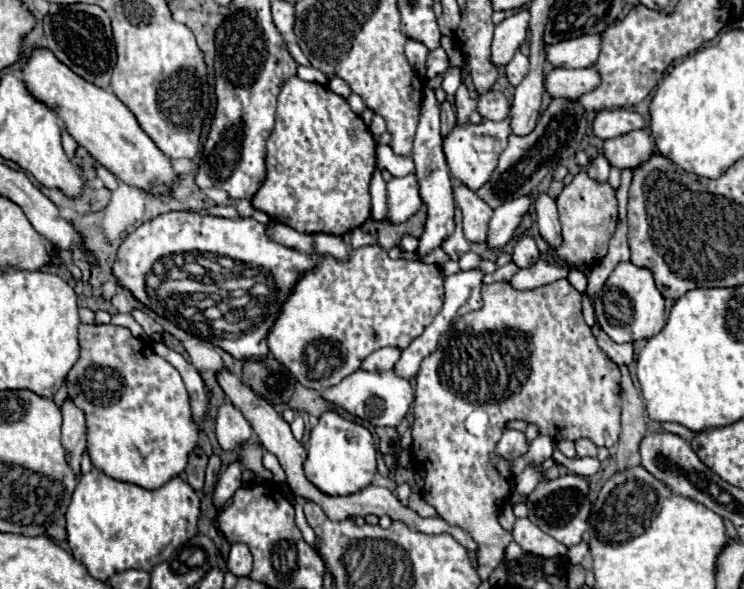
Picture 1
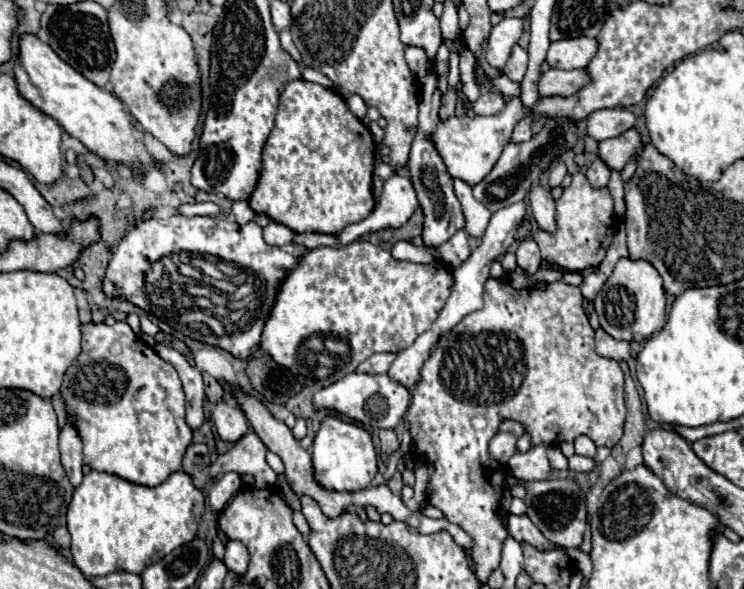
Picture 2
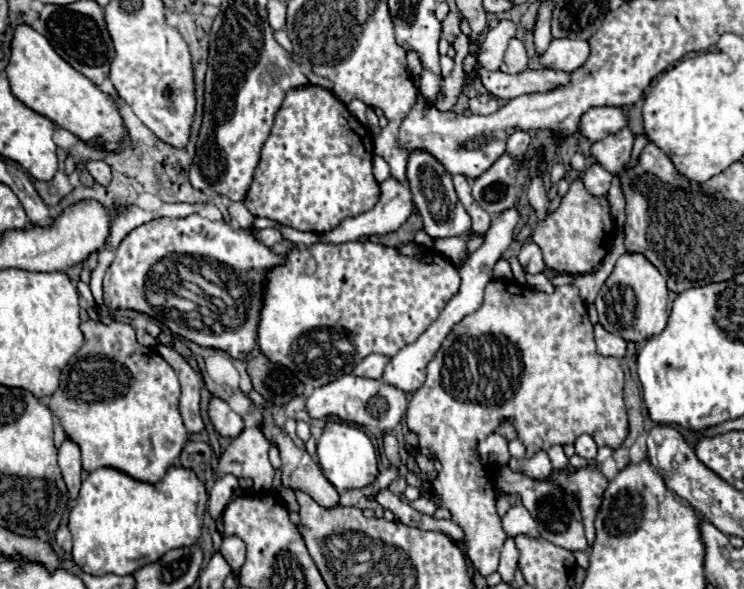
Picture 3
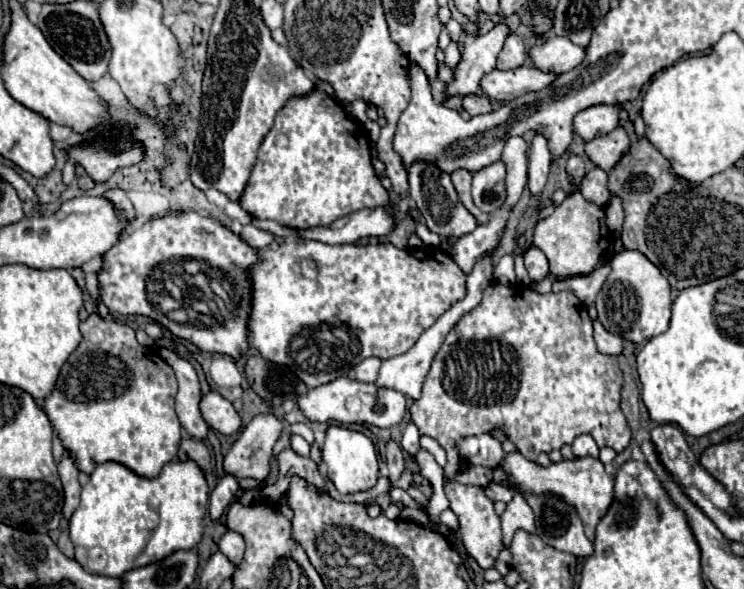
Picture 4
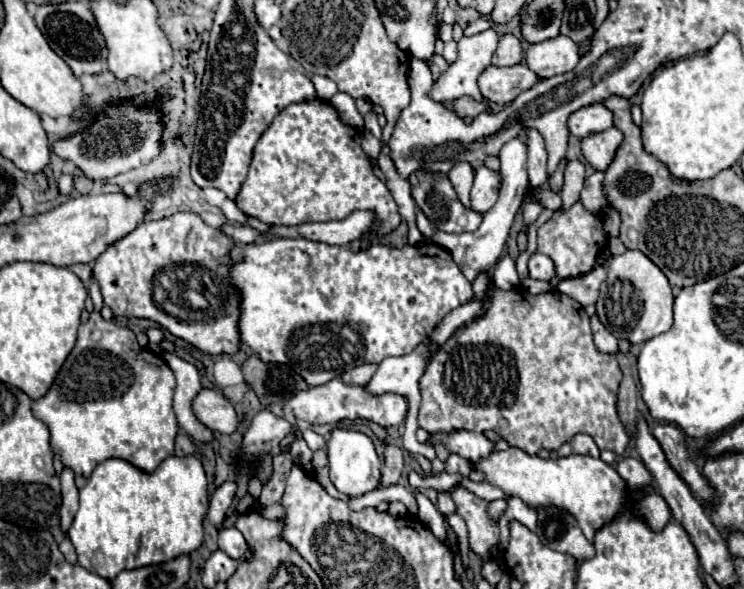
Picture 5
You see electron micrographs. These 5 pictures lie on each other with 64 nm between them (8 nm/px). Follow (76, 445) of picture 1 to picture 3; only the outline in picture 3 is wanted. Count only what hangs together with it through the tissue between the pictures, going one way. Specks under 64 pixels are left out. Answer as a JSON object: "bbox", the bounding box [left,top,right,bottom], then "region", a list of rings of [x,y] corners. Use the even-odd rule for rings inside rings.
{"bbox":[58,440,82,508],"region":[[[64,440],[64,444],[58,450],[58,466],[62,470],[68,494],[70,494],[70,502],[68,508],[72,508],[72,504],[76,504],[76,496],[80,492],[80,472],[82,472],[82,464],[80,464],[80,448],[72,442],[72,440]]]}

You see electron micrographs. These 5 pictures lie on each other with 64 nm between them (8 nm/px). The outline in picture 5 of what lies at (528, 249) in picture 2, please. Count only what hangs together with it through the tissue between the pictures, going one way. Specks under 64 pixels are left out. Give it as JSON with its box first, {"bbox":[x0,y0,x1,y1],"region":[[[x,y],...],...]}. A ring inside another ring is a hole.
{"bbox":[528,252,556,282],"region":[[[536,252],[530,256],[530,262],[528,262],[528,270],[530,270],[530,276],[536,278],[536,280],[546,280],[550,282],[554,276],[556,276],[556,270],[554,270],[554,264],[548,256]]]}

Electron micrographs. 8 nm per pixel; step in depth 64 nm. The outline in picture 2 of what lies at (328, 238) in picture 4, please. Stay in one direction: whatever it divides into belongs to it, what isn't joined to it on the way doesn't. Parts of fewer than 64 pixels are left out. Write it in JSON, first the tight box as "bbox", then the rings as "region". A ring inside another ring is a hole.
{"bbox":[336,174,418,246],"region":[[[394,174],[384,182],[382,196],[376,208],[364,220],[356,224],[348,224],[344,232],[336,234],[336,240],[344,246],[372,232],[382,232],[386,228],[400,228],[412,216],[416,206],[418,200],[410,178]]]}

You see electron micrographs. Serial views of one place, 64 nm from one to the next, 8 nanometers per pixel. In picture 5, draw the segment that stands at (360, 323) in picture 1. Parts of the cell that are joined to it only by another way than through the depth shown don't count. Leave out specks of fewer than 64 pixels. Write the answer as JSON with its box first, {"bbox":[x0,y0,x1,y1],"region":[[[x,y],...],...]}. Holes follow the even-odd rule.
{"bbox":[228,238,472,386],"region":[[[274,238],[274,240],[254,242],[254,244],[234,244],[228,256],[232,260],[228,274],[230,274],[232,286],[240,292],[240,324],[238,324],[240,340],[244,344],[248,344],[252,348],[252,352],[260,356],[260,360],[292,366],[310,386],[320,386],[320,384],[326,384],[328,380],[340,378],[348,368],[368,364],[368,362],[380,364],[388,356],[404,356],[404,354],[412,352],[416,348],[416,344],[420,344],[420,340],[424,340],[450,310],[458,308],[460,304],[464,304],[472,298],[472,284],[464,278],[464,274],[452,260],[450,252],[446,248],[440,248],[434,242],[420,242],[416,246],[406,244],[402,248],[388,248],[382,244],[372,244],[366,250],[350,252],[344,246],[328,246],[328,244],[312,242],[312,240],[304,240],[304,238],[294,238],[294,240]]]}

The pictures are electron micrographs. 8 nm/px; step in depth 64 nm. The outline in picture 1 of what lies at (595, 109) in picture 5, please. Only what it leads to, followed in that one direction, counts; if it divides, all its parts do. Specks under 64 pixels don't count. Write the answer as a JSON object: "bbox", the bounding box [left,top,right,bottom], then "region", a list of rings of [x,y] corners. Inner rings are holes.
{"bbox":[592,108,644,140],"region":[[[616,108],[616,110],[602,110],[596,114],[592,122],[592,132],[594,136],[608,140],[616,138],[622,134],[628,134],[632,130],[644,128],[644,120],[638,112],[626,110],[626,108]]]}

